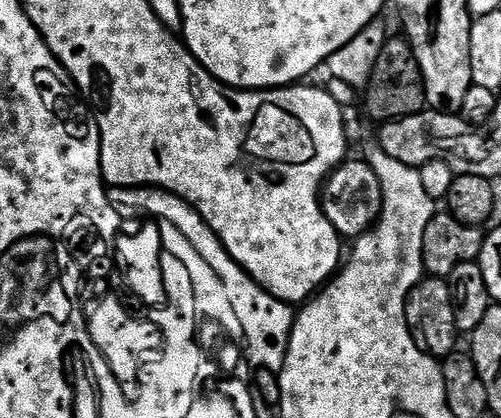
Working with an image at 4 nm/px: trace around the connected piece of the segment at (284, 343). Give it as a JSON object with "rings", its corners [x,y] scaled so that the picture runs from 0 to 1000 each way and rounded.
{"rings":[[[279,447],[275,452],[214,452],[218,486],[240,505],[267,505],[271,512],[295,512],[307,526],[323,531],[327,541],[351,548],[363,574],[377,589],[379,603],[399,615],[409,629],[429,634],[429,653],[437,653],[437,667],[453,689],[453,713],[467,732],[467,751],[481,773],[485,794],[483,833],[489,837],[489,864],[495,876],[509,883],[555,885],[569,868],[569,849],[581,809],[581,785],[589,770],[591,742],[575,722],[557,720],[537,696],[517,684],[471,624],[459,622],[449,591],[425,562],[425,553],[401,524],[401,514],[377,486],[369,486],[359,471],[347,471],[327,452],[307,447]]]}

